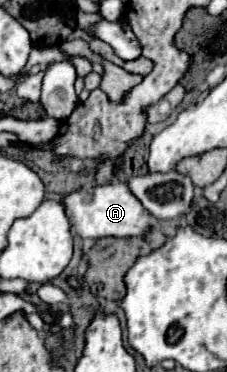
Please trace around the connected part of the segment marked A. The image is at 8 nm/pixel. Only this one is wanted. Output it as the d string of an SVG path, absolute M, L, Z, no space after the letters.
M112 181L102 187L82 187L62 199L66 215L82 239L102 239L102 237L138 237L150 231L152 215L130 195L130 187L122 181Z

